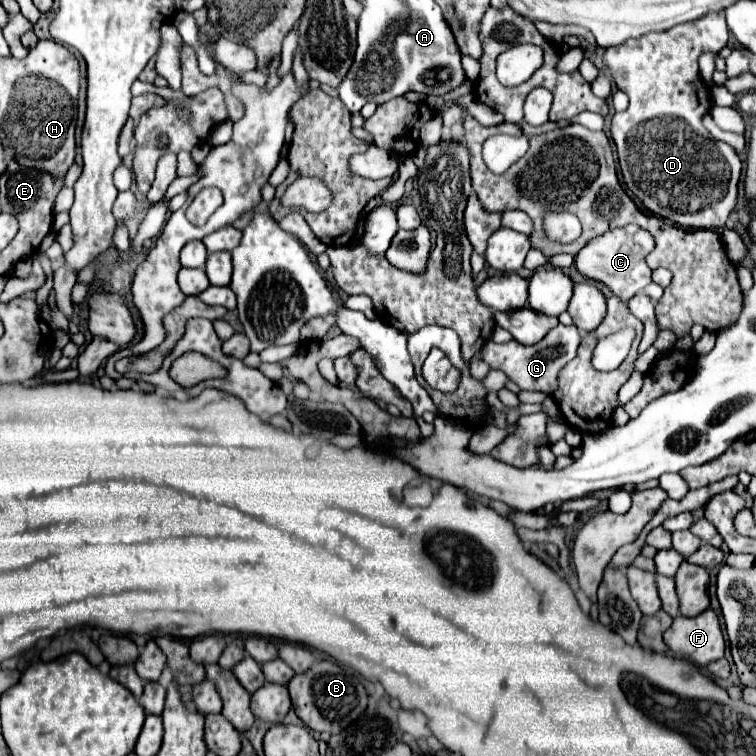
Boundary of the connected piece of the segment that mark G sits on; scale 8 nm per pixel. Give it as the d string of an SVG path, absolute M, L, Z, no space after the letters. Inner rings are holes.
M559 324L535 346L523 346L515 340L507 342L507 344L495 344L489 340L483 346L483 360L491 368L505 372L509 376L509 380L515 382L521 390L537 390L537 392L551 394L557 388L557 374L569 360L575 358L579 342L581 342L581 336L579 336L579 330L575 324L571 324L571 326Z

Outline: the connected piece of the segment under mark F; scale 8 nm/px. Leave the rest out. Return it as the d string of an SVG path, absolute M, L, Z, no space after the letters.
M711 608L695 618L677 616L671 628L665 630L663 640L669 650L691 660L697 666L707 666L709 662L723 658L725 652L719 620Z

